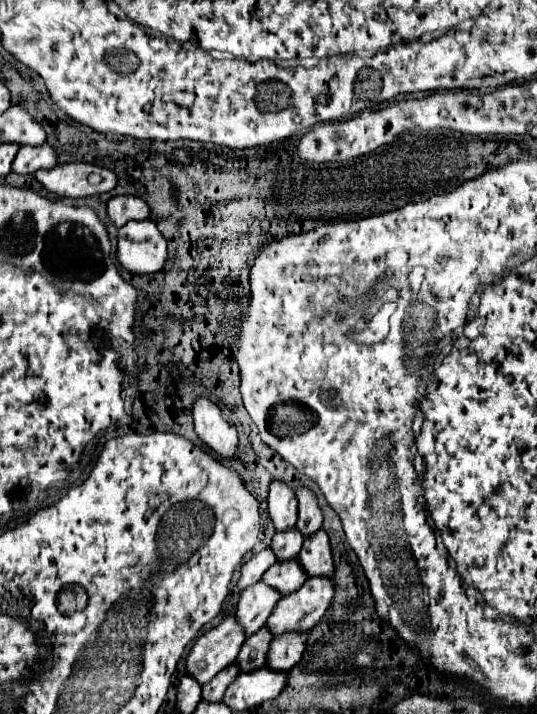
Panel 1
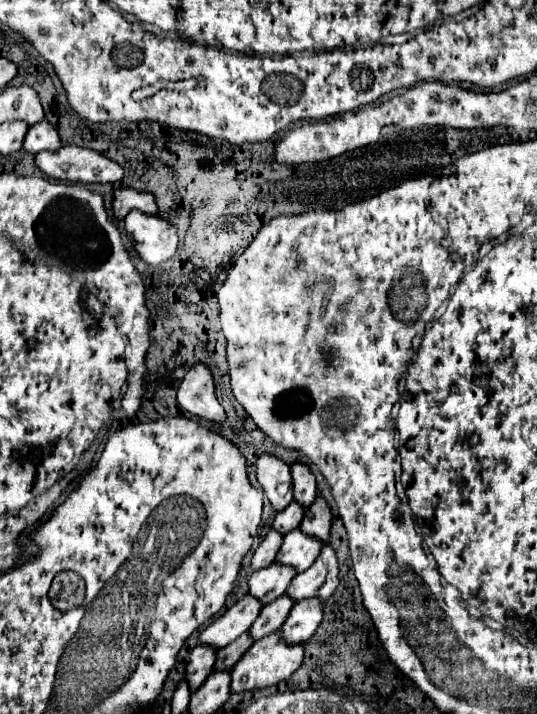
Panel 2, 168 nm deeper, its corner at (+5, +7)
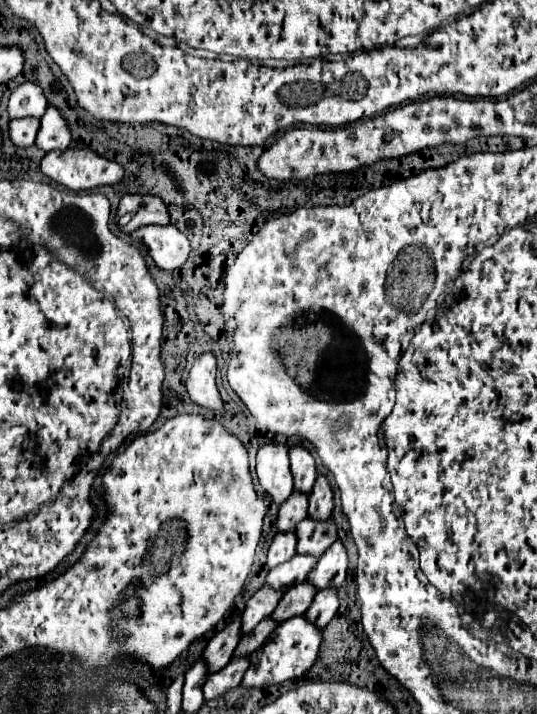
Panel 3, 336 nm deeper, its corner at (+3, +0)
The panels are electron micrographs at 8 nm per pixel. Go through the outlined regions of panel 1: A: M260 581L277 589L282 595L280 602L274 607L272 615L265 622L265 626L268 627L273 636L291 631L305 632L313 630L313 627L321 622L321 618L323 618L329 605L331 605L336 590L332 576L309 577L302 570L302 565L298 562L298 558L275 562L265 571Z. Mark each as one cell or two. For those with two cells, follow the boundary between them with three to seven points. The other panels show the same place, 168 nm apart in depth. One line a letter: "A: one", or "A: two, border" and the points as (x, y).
A: two, border (308, 576), (298, 588), (282, 596)

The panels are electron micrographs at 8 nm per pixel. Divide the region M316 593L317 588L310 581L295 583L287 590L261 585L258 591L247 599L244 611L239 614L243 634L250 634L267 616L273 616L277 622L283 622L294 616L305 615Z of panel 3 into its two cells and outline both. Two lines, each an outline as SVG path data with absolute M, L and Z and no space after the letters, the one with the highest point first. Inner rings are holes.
M310 581L295 583L285 590L284 596L273 611L273 619L283 622L294 616L305 615L316 596L317 588Z
M266 584L261 585L254 595L247 599L244 611L241 616L241 625L243 634L250 634L258 623L262 622L267 616L273 616L278 602L284 596L285 590L277 590Z

